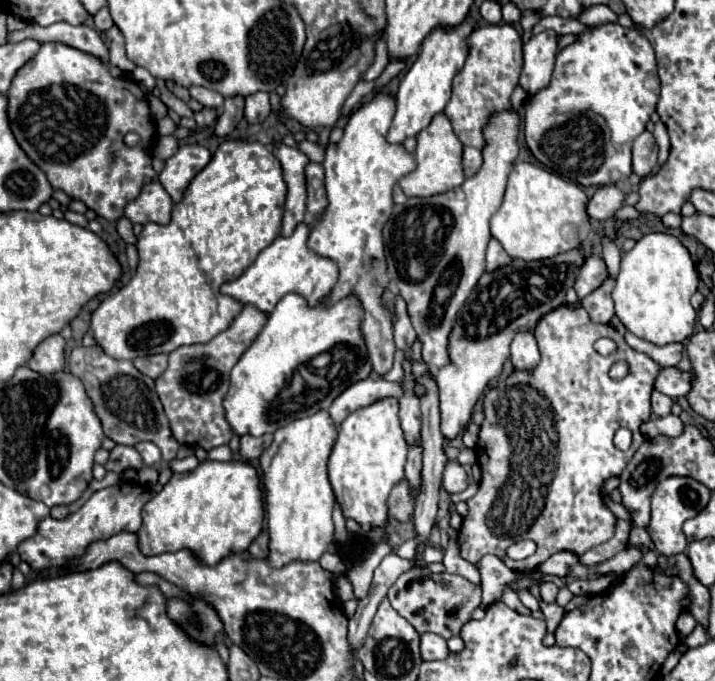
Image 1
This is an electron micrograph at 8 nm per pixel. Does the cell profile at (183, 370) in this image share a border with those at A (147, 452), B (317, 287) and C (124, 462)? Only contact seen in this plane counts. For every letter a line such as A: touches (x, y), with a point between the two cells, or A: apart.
A: apart
B: touches (256, 309)
C: apart

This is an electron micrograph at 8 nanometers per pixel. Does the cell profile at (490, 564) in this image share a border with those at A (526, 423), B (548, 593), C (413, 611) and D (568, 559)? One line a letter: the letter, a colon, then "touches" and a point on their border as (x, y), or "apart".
A: touches (499, 558)
B: apart
C: touches (480, 595)
D: apart

